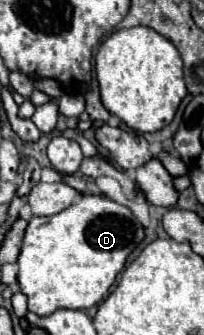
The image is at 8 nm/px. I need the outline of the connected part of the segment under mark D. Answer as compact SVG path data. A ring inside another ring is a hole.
M88 193L52 217L32 217L18 255L18 283L28 297L28 309L50 315L56 309L98 305L142 239L144 227L134 213L104 195Z

